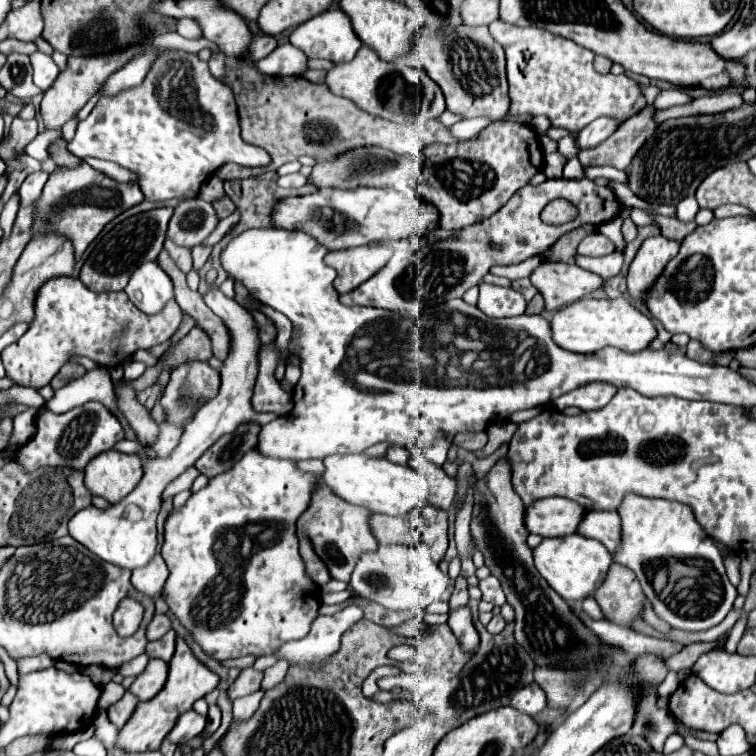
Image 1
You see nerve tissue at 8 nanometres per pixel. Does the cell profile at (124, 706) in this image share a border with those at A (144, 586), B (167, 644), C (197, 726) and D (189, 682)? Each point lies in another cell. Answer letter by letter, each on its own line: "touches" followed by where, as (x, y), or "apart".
A: apart
B: apart
C: apart
D: touches (129, 716)

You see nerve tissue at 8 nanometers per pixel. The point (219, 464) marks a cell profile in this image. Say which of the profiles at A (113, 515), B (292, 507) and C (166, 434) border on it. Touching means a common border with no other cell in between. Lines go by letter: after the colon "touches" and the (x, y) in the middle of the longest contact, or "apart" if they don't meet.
A: touches (224, 435)
B: touches (232, 465)
C: apart

